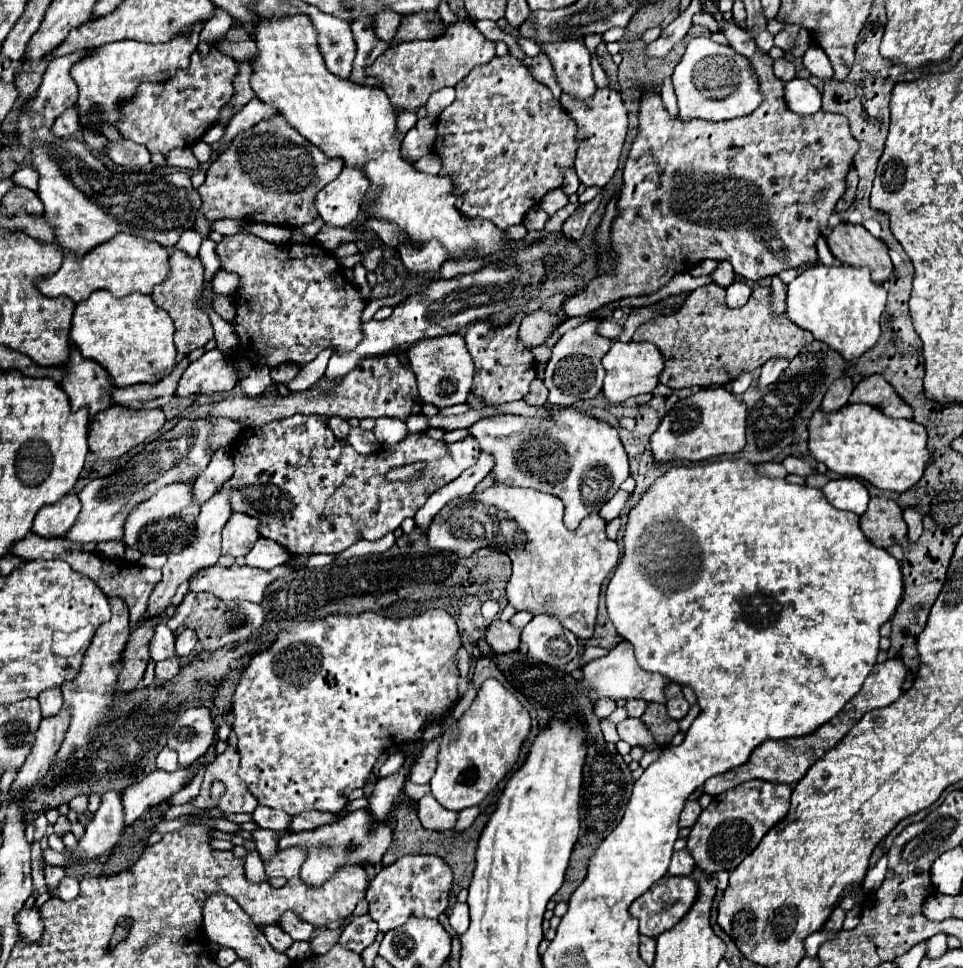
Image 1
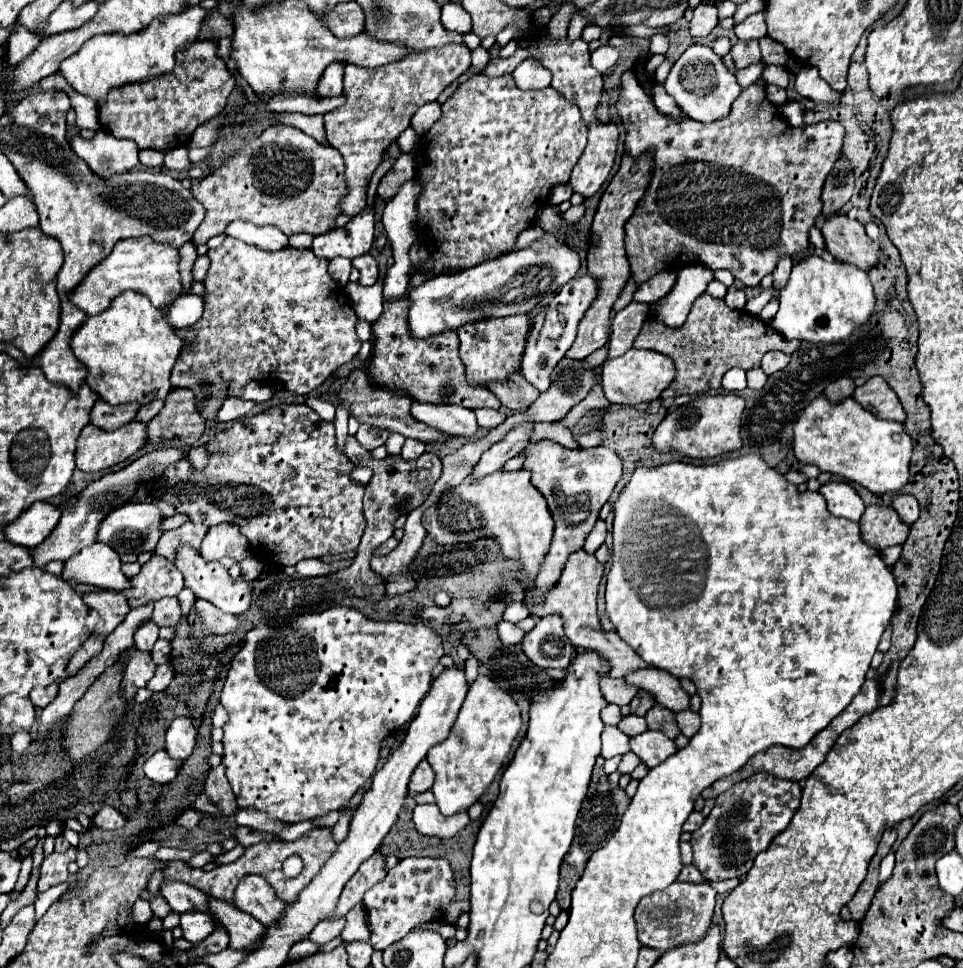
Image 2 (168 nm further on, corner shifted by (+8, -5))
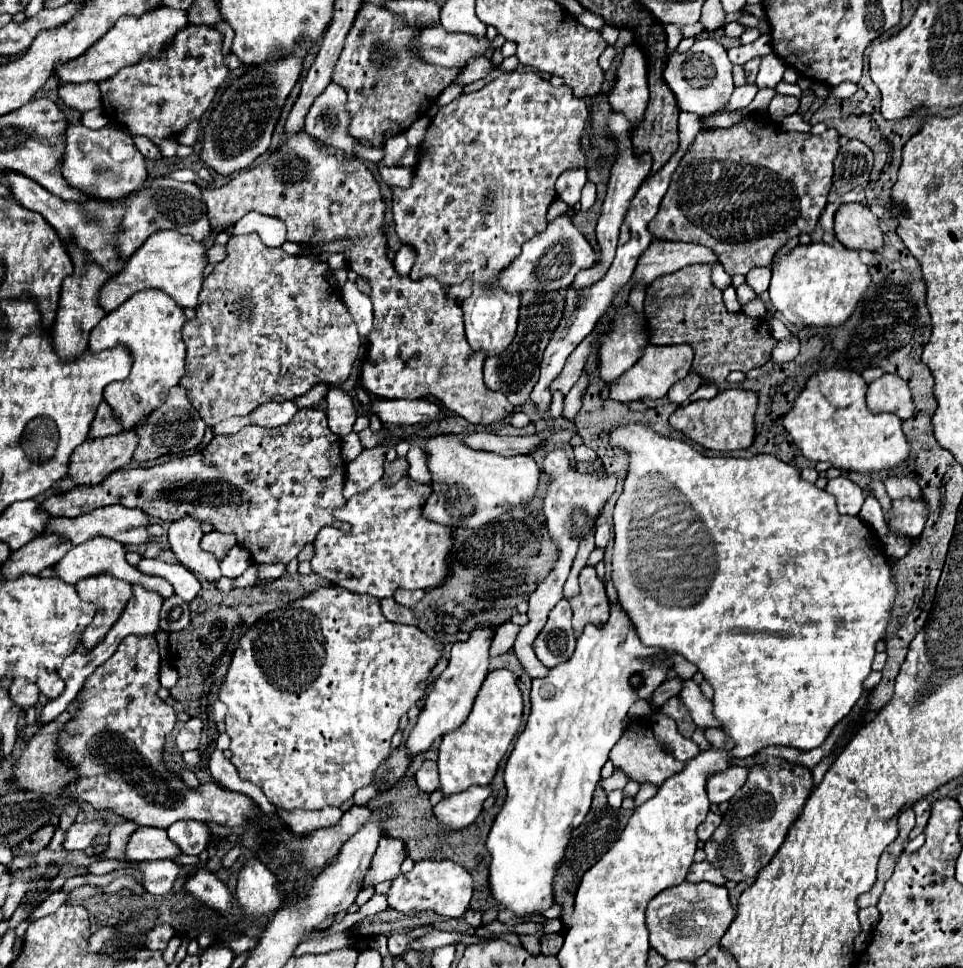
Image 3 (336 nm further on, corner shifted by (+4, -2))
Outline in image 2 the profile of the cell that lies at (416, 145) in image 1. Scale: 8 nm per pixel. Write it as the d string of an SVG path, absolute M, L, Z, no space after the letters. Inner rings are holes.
M363 210L353 220L345 224L343 230L331 230L327 234L315 236L311 250L317 258L337 258L345 256L349 260L363 256L373 246L373 232L375 232L375 218L373 210Z

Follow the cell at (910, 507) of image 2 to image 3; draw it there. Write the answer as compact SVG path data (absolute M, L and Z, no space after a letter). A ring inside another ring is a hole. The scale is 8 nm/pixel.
M889 477L885 481L885 489L891 499L903 499L903 497L919 499L921 497L921 489L919 489L917 481L909 479L909 477Z

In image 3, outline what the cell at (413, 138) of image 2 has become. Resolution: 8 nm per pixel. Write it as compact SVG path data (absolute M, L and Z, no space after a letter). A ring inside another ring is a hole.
M425 115L425 117L421 117L407 133L405 133L405 137L407 137L407 141L409 141L409 145L411 147L419 147L421 143L423 143L423 137L425 137L425 131L427 131L427 125L429 125L429 117Z

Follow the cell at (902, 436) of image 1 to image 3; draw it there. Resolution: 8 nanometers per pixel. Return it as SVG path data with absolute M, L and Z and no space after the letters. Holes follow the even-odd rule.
M823 369L821 373L815 373L815 377L809 377L805 389L797 397L797 403L793 403L793 409L785 415L785 421L783 421L785 429L791 433L795 445L801 449L805 459L827 461L835 469L871 475L883 469L895 469L909 457L911 445L903 435L901 419L893 413L873 415L865 407L865 387L867 383L863 381L863 377L847 369Z

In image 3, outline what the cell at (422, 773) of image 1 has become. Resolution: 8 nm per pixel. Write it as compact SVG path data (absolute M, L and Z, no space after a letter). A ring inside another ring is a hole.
M425 761L419 771L415 773L417 787L425 793L431 793L439 787L439 773L437 773L437 763L435 761Z

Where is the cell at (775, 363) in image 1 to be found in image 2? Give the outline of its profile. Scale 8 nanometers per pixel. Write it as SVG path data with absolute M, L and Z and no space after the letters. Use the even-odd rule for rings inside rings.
M767 352L761 360L761 368L765 374L775 374L779 370L783 370L787 364L789 364L791 356L789 354L783 354L783 352Z

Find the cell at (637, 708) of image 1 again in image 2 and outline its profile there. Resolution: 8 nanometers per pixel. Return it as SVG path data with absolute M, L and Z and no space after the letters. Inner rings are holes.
M641 690L641 692L633 698L633 702L631 702L629 706L631 706L631 712L633 712L633 714L645 716L645 714L655 706L655 698L653 698L649 692Z

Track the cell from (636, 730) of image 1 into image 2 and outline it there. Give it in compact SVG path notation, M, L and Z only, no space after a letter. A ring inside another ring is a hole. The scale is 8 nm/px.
M647 730L631 738L631 750L641 758L641 762L653 768L653 766L659 766L663 760L667 760L667 756L677 752L677 746L663 732Z

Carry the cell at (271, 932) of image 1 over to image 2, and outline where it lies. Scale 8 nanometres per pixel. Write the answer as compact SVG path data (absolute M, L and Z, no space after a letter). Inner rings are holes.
M211 898L213 900L213 916L217 916L217 920L221 920L221 926L229 932L231 948L247 948L253 942L257 942L261 938L261 934L265 932L265 926L259 920L253 920L253 916L245 914L245 912L237 912L237 908L233 904L225 904L223 900Z

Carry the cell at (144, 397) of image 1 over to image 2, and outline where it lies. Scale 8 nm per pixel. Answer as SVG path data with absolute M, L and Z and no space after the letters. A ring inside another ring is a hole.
M99 398L91 410L91 422L93 422L93 426L97 426L105 432L113 432L113 430L121 428L123 424L131 422L135 418L137 410L139 410L139 404L109 406L109 404L105 404L105 400Z

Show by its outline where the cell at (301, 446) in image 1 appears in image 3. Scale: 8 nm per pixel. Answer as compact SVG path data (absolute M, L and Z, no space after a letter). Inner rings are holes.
M311 407L299 409L287 425L275 429L249 425L233 435L215 435L209 445L191 455L173 457L167 463L153 467L121 469L111 473L99 485L79 485L65 495L53 495L41 503L41 507L51 517L79 517L115 503L139 507L151 517L163 521L181 521L191 517L201 523L211 523L215 531L235 533L237 543L251 553L255 563L289 563L307 543L315 541L321 527L331 525L349 531L349 525L343 525L333 517L333 511L347 503L343 497L343 485L345 471L341 461L341 437L331 433L327 427L327 415L321 409Z

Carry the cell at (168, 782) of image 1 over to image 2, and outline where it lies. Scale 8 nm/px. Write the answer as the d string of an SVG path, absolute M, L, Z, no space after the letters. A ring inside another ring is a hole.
M105 806L105 808L101 808L101 810L93 816L89 828L99 828L99 830L117 830L117 828L125 826L125 822L127 822L127 820L125 820L125 818L123 818L115 808Z

